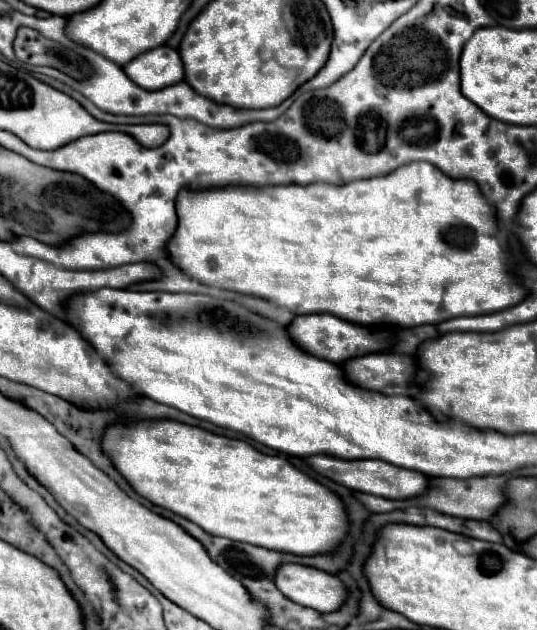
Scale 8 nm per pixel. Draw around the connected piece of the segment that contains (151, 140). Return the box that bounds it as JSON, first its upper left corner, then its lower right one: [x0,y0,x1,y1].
[127,124,169,146]

